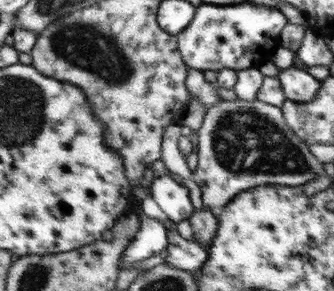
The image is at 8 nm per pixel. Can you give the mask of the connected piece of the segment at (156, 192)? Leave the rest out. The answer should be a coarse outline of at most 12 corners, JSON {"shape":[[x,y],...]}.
{"shape":[[172,173],[155,177],[151,197],[174,222],[196,211],[189,189]]}

